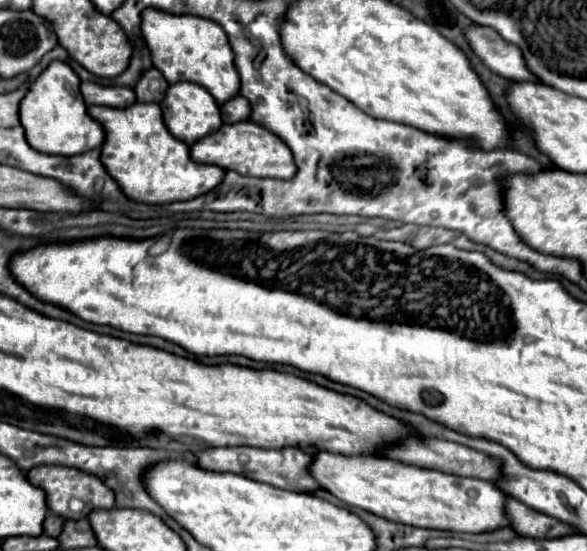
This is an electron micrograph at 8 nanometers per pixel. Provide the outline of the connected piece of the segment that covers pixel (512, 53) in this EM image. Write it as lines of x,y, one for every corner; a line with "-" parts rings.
472,24
466,28
466,40
468,40
470,48
474,50
474,54
494,74
498,74
506,80
516,80
516,82
520,82
520,80
538,82
538,78
534,78
530,74
530,70
526,68
518,46
504,42
504,38
500,38
500,34
494,28

